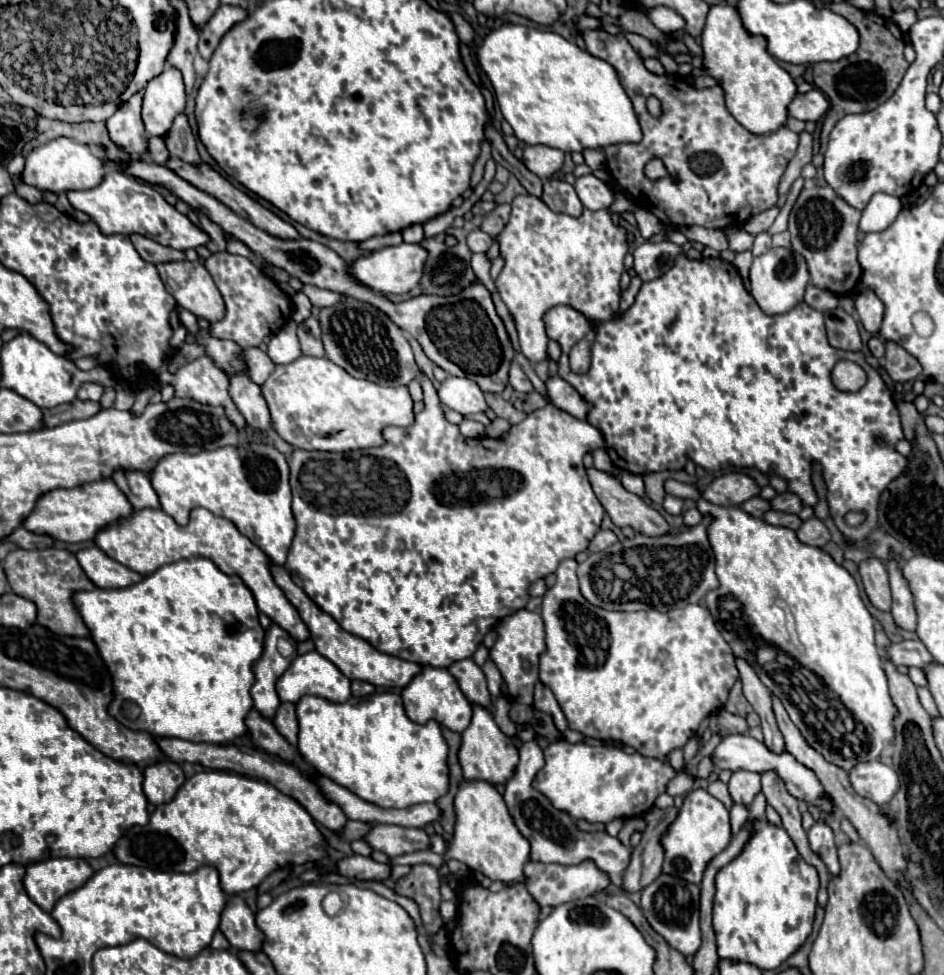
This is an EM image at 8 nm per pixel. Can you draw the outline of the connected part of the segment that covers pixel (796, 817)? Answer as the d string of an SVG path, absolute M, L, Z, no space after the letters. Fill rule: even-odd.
M765 771L761 774L762 792L767 797L767 803L781 815L783 821L783 829L789 833L789 837L795 841L797 851L801 853L801 857L813 865L819 873L821 879L821 887L819 887L819 897L817 903L821 907L827 905L827 883L829 883L829 871L825 867L825 863L821 861L821 857L817 853L811 851L809 841L807 841L807 833L801 827L801 813L797 809L797 799L787 791L784 781L774 772Z

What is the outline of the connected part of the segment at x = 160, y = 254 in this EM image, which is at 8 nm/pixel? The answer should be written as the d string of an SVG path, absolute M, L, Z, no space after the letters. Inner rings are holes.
M131 235L131 241L135 243L135 249L139 251L139 255L147 261L147 263L167 263L167 261L183 261L185 259L185 251L177 251L171 247L165 247L149 237L143 235Z

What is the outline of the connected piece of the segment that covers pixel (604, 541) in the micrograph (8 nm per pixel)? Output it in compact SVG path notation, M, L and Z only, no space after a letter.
M599 529L599 531L595 533L595 537L593 537L593 541L589 543L589 551L591 551L591 553L603 551L603 549L607 549L609 545L613 545L615 541L617 541L617 535L615 535L613 531L609 531L609 529Z

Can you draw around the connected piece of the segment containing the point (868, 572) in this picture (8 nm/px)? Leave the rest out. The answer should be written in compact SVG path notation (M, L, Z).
M869 557L859 563L859 573L861 573L861 581L863 581L865 593L871 599L871 603L881 611L889 611L891 591L889 591L889 579L887 579L885 565L877 557Z

